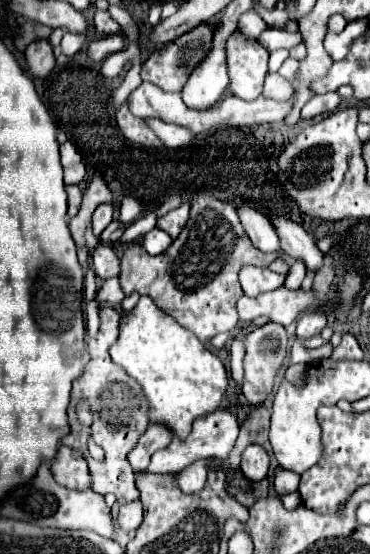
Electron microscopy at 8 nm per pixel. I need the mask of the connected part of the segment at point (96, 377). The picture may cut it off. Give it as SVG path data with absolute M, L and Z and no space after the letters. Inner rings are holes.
M100 305L100 329L98 329L96 337L92 337L88 341L92 361L86 365L82 377L78 377L78 381L74 381L72 401L68 407L72 431L70 431L70 435L66 435L62 439L62 445L80 451L86 457L90 475L92 475L92 491L98 491L100 495L114 493L118 497L118 503L130 503L130 499L138 499L140 495L134 485L134 469L128 463L128 453L134 449L134 445L144 435L146 427L150 425L150 417L148 417L150 407L148 407L148 401L142 393L142 387L136 383L136 379L126 375L126 371L120 365L112 363L112 359L110 359L108 349L118 339L118 319L120 319L118 309ZM82 399L88 401L92 417L94 417L90 427L82 425L76 415L76 405ZM88 441L94 441L96 445L100 445L106 451L104 463L90 457Z

